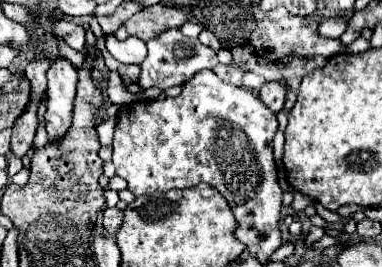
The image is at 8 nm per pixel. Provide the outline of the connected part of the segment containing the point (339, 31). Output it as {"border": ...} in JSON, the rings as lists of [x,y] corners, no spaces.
{"border":[[[334,17],[325,19],[323,23],[319,23],[319,35],[323,37],[331,37],[331,39],[337,39],[340,37],[346,30],[348,25],[348,20],[344,18]]]}

